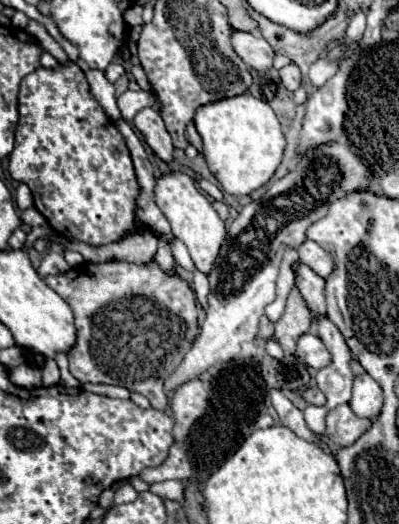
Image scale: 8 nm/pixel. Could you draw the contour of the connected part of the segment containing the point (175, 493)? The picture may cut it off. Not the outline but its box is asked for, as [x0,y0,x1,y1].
[151,480,183,502]

